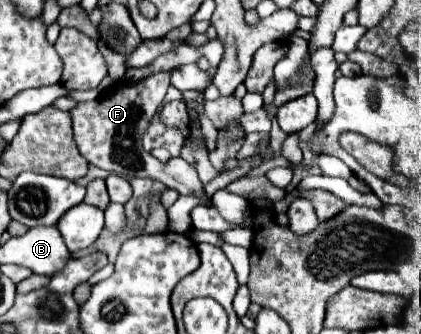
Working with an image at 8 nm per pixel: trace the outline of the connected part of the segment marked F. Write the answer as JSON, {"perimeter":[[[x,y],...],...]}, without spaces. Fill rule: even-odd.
{"perimeter":[[[171,70],[155,72],[137,84],[129,84],[127,80],[117,80],[99,98],[89,102],[79,102],[75,108],[69,110],[73,120],[73,136],[79,154],[89,164],[95,164],[103,170],[115,172],[125,178],[135,178],[135,176],[153,178],[163,182],[167,188],[177,190],[179,194],[203,196],[203,184],[199,182],[197,170],[189,162],[185,162],[179,156],[161,162],[149,152],[145,152],[141,146],[141,134],[149,126],[151,118],[157,114],[157,108],[163,104],[169,86],[171,86]]]}

